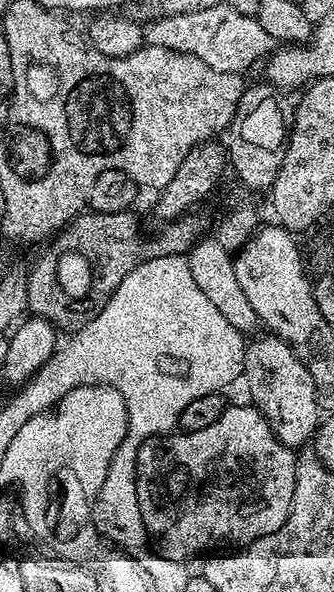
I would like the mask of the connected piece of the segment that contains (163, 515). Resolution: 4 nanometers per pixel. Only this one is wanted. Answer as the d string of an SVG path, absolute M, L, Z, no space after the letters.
M255 406L247 407L225 407L222 415L202 430L194 430L193 432L177 431L175 434L166 436L154 436L138 450L138 462L136 463L138 506L142 510L142 522L161 556L171 560L188 562L191 561L191 556L201 555L200 557L203 557L205 554L212 554L217 550L236 550L245 544L252 544L258 538L266 538L266 534L274 534L280 529L282 522L286 522L286 518L290 514L290 502L294 498L297 453L293 449L287 448L285 444L278 442L278 438L270 430L266 418Z

